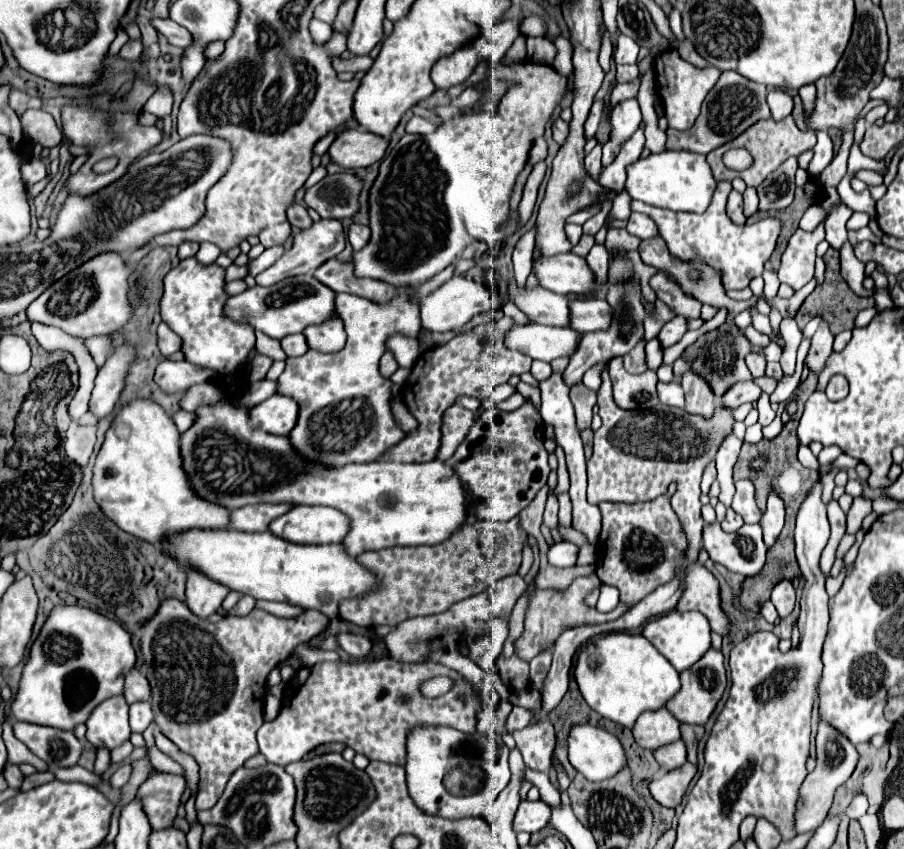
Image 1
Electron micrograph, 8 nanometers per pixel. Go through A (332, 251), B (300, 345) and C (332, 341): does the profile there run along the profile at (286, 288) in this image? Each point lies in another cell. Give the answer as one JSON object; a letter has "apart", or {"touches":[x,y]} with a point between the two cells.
{"A":{"touches":[284,279]},"B":{"touches":[289,334]},"C":{"touches":[319,322]}}

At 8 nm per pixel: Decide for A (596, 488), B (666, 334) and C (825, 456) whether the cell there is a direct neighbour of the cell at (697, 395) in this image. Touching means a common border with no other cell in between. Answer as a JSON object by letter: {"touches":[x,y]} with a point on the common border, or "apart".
{"A":{"touches":[701,414]},"B":"apart","C":"apart"}

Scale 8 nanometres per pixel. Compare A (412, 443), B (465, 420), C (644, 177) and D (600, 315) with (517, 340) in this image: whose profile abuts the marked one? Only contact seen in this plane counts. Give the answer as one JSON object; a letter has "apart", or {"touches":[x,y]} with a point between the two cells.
{"A":{"touches":[511,348]},"B":"apart","C":"apart","D":{"touches":[574,329]}}

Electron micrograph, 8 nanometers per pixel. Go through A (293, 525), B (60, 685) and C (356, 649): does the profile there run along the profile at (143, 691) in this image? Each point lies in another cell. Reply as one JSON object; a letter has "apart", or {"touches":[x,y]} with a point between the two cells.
{"A":"apart","B":{"touches":[124,680]},"C":"apart"}

